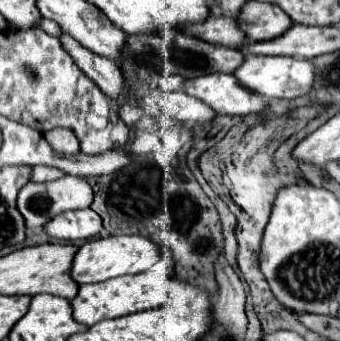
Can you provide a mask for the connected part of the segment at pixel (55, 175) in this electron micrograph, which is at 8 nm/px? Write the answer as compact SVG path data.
M36 165L32 169L32 179L30 181L54 181L64 177L64 171L60 171L58 167L48 167L48 165Z

